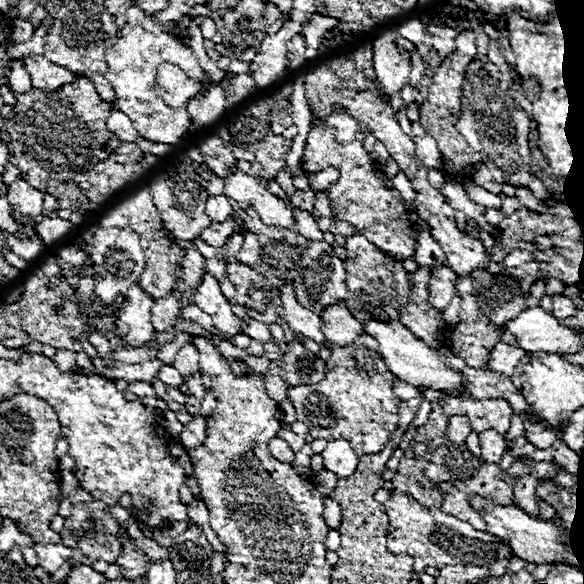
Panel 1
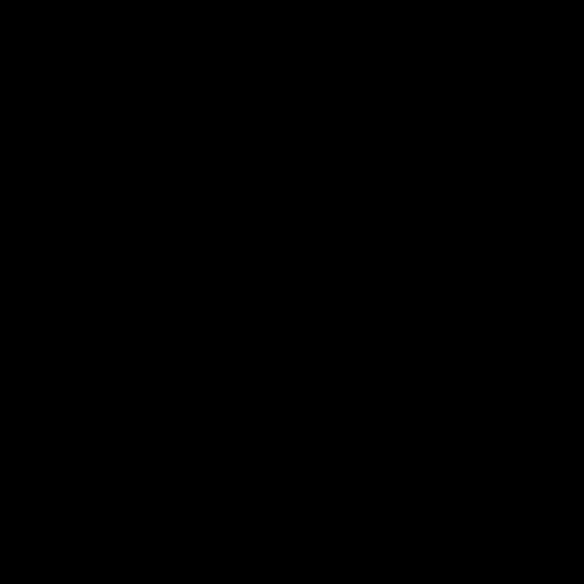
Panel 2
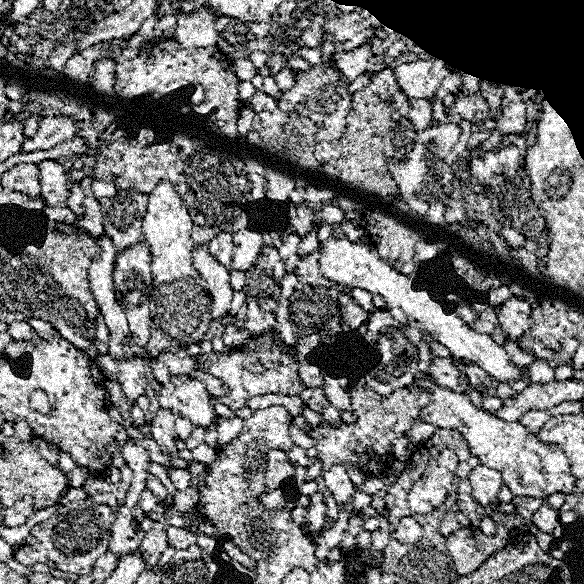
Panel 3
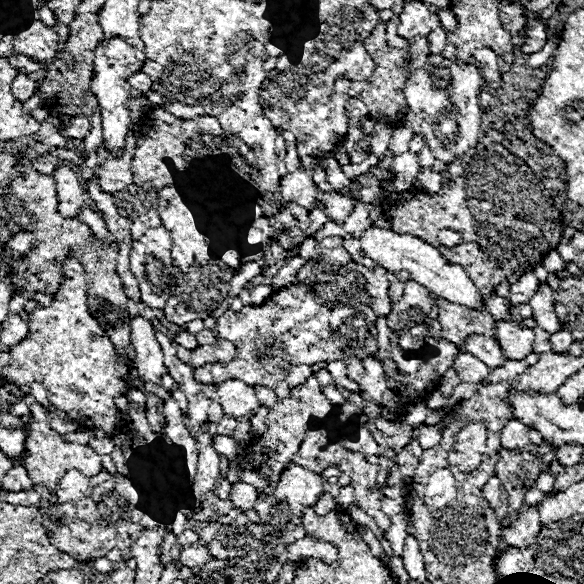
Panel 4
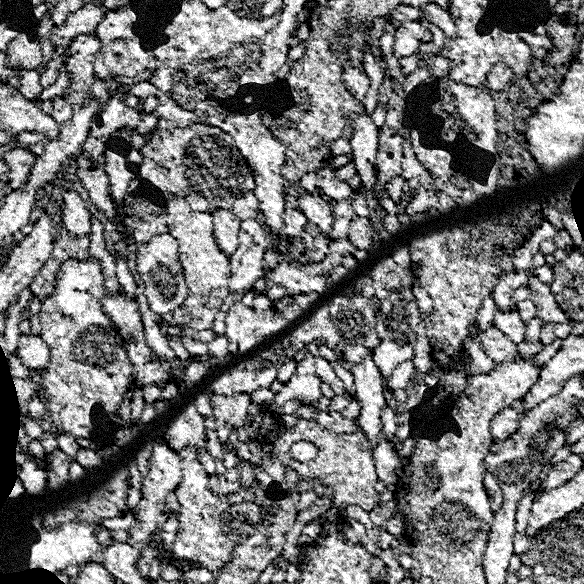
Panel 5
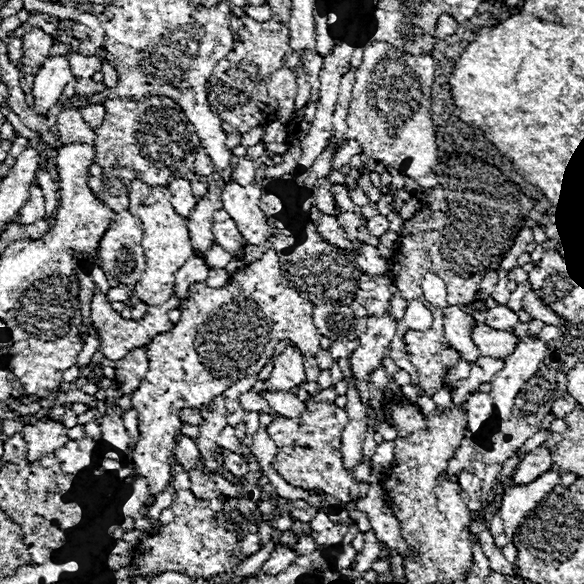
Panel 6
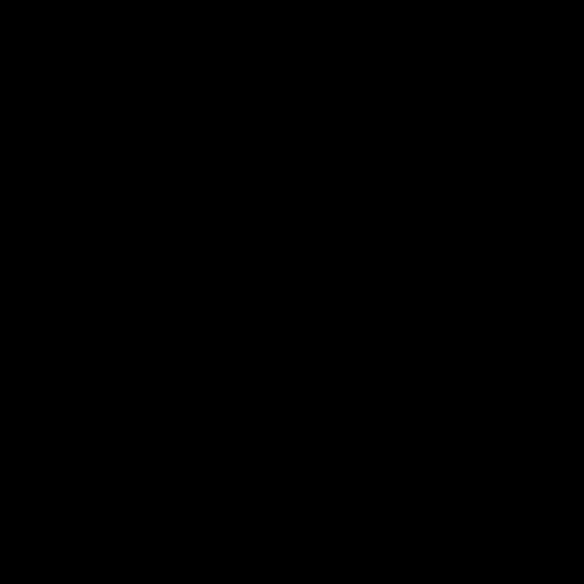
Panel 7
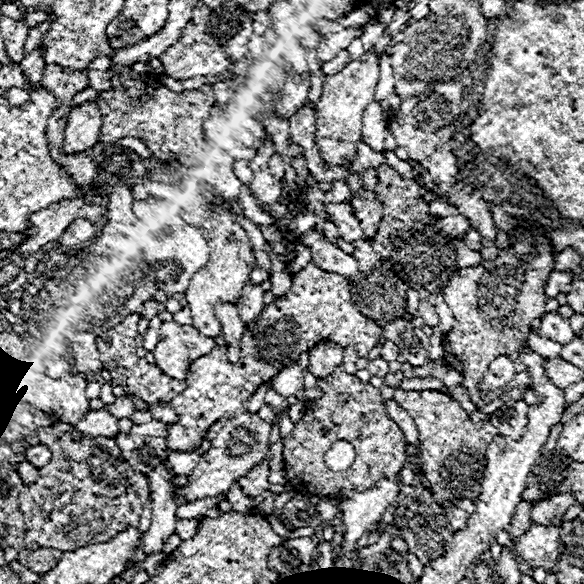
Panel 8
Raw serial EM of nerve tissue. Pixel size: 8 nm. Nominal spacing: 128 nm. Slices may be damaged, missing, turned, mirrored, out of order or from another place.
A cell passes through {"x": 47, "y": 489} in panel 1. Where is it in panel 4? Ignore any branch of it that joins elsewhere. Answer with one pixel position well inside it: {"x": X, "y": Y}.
{"x": 47, "y": 457}

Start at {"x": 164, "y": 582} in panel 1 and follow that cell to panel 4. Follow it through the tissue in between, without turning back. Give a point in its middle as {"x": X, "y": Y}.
{"x": 208, "y": 473}

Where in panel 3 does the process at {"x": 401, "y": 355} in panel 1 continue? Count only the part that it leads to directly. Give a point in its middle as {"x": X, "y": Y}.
{"x": 530, "y": 469}

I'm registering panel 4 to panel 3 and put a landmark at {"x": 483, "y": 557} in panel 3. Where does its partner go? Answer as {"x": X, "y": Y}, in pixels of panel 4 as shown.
{"x": 519, "y": 516}

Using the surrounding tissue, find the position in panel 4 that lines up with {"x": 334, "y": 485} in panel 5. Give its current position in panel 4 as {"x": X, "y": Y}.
{"x": 341, "y": 497}

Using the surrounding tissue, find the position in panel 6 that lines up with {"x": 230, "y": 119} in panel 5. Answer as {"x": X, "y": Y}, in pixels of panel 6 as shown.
{"x": 182, "y": 94}

